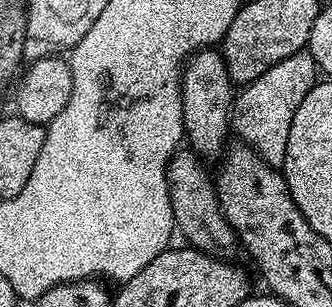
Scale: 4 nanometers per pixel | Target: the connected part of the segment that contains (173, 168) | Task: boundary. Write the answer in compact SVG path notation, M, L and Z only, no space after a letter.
M180 150L173 154L173 158L167 167L167 181L169 182L169 198L173 206L173 218L178 235L183 235L188 245L197 251L207 252L210 256L218 256L220 258L230 257L230 252L237 248L237 237L233 229L229 226L229 222L225 218L225 214L219 208L219 199L215 193L215 181L212 173L207 173L207 168L202 159L196 156L190 150Z

